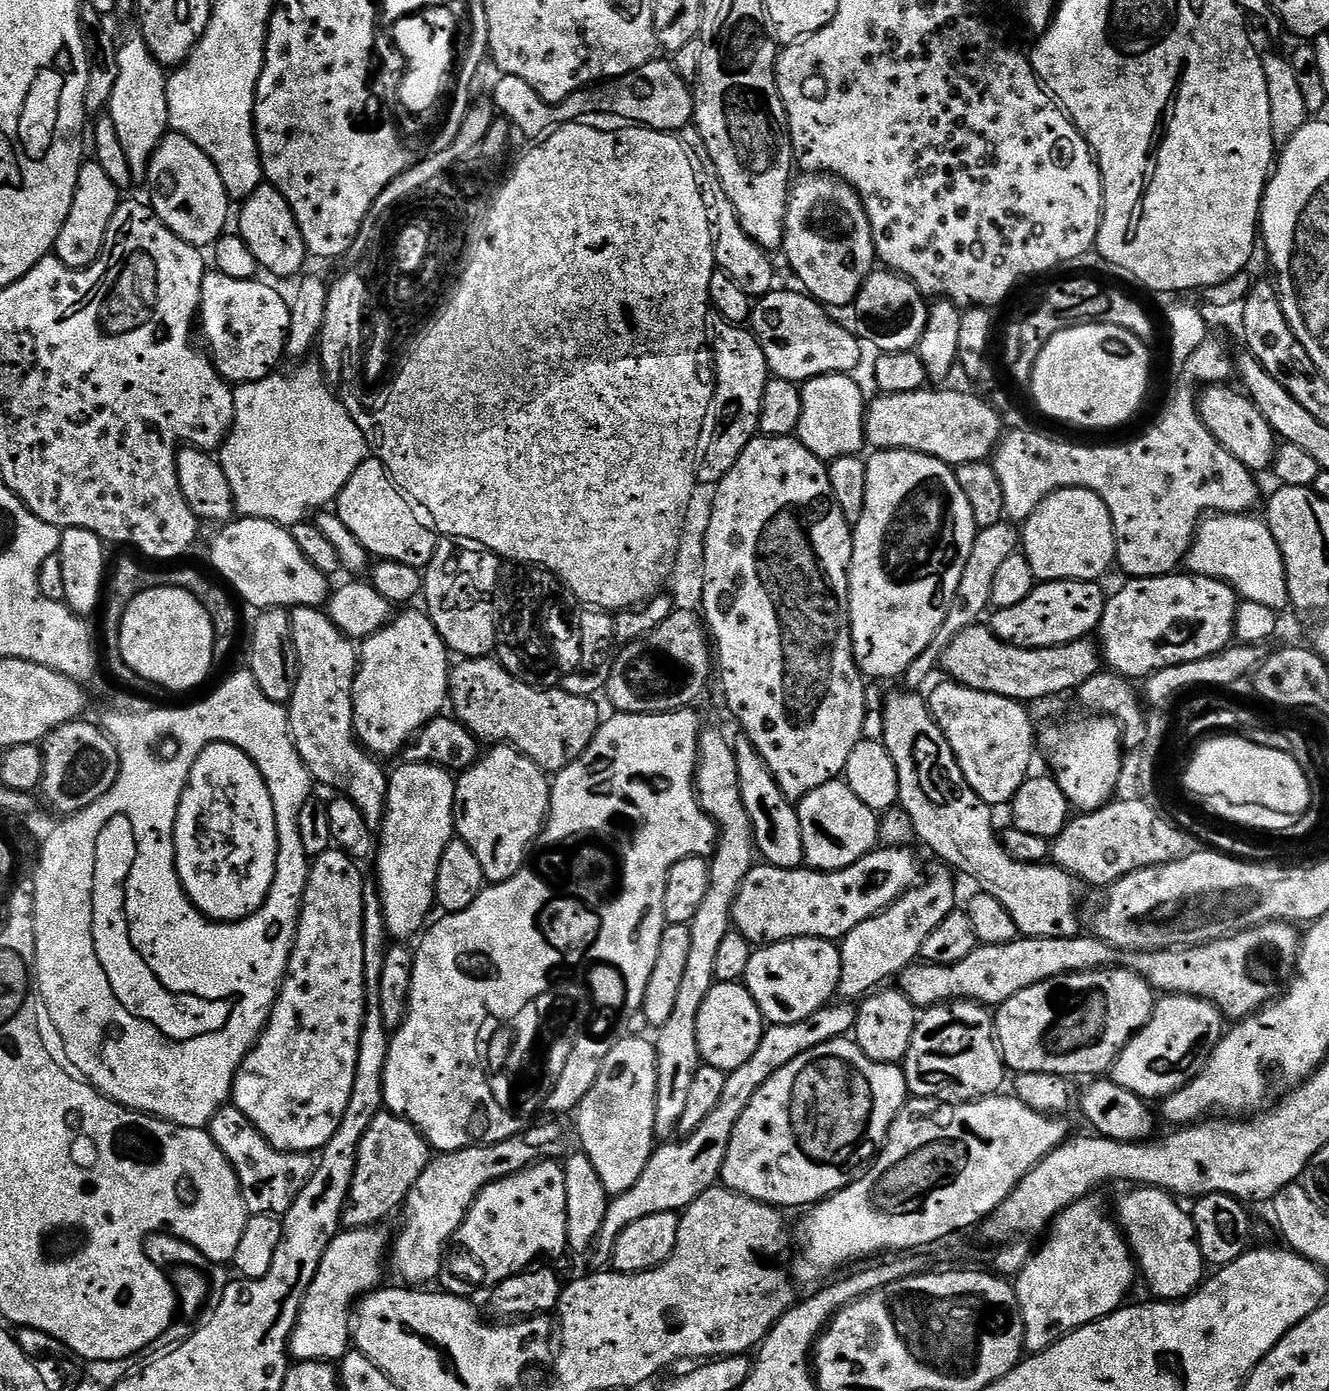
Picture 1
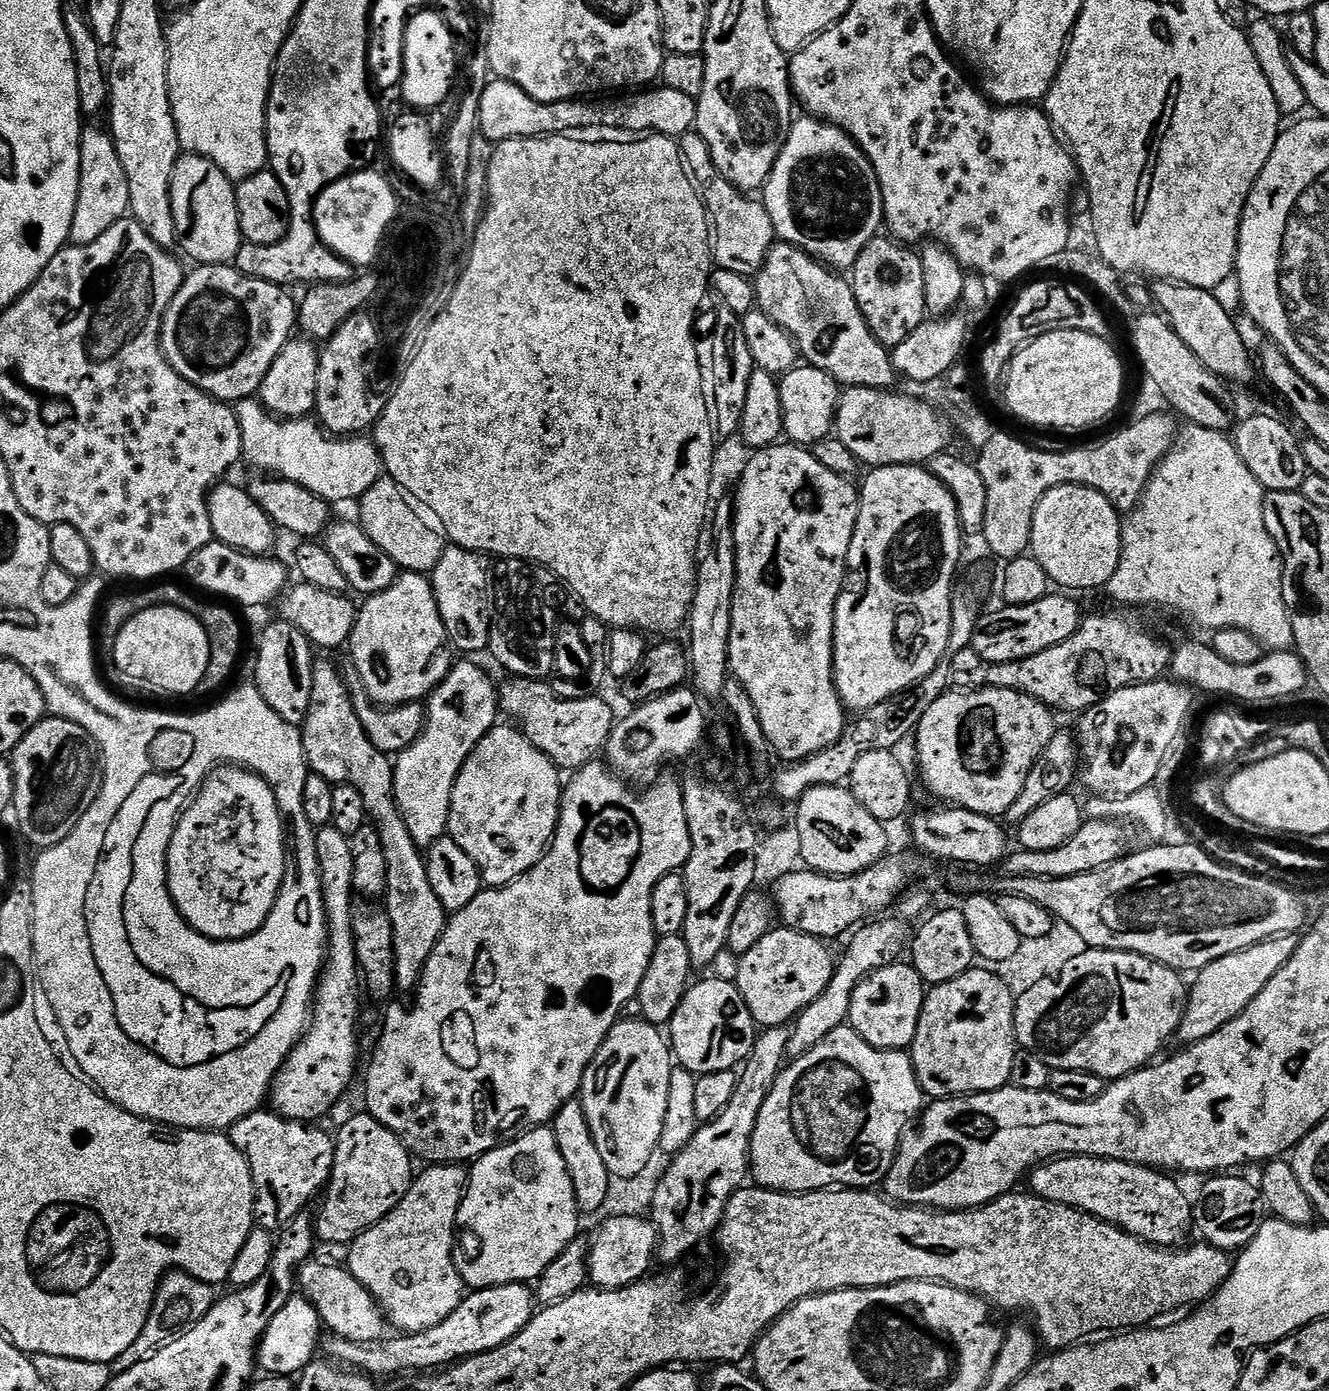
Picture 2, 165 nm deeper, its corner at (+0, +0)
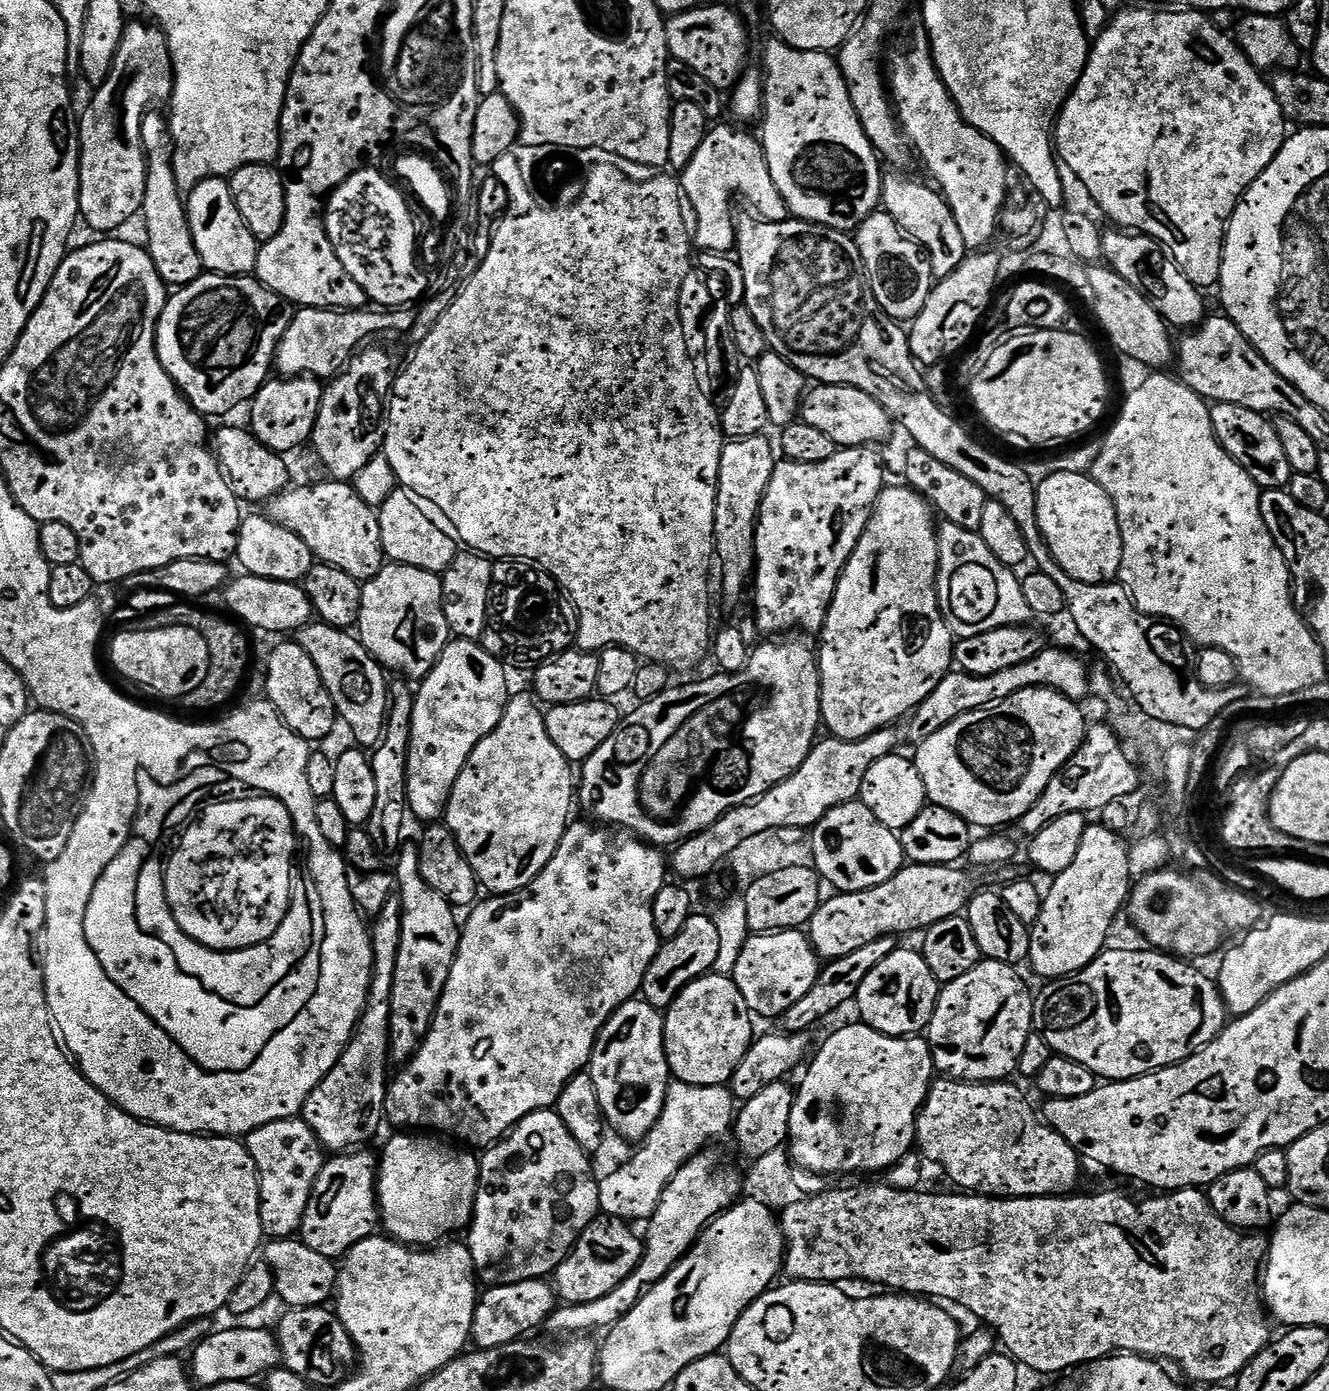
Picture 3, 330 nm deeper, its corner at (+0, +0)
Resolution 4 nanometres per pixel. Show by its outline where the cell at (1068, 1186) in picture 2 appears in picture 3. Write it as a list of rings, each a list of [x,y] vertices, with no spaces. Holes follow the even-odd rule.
[[[948,1077],[935,1079],[932,1087],[928,1090],[928,1097],[924,1100],[924,1105],[920,1107],[920,1113],[916,1116],[915,1147],[918,1149],[919,1155],[929,1165],[937,1164],[960,1187],[957,1189],[963,1190],[968,1194],[995,1196],[997,1198],[1015,1198],[1017,1196],[1062,1196],[1075,1193],[1077,1191],[1076,1183],[1080,1180],[1080,1164],[1082,1165],[1080,1153],[1074,1150],[1074,1146],[1070,1146],[1070,1142],[1066,1142],[1066,1138],[1062,1138],[1062,1134],[1058,1134],[1047,1122],[1041,1119],[1038,1112],[1038,1117],[1036,1117],[1035,1110],[1024,1101],[1023,1094],[1012,1083],[1013,1081],[1010,1080],[970,1083],[968,1081],[952,1080]]]

